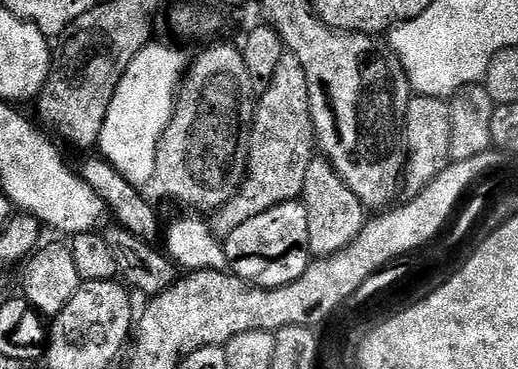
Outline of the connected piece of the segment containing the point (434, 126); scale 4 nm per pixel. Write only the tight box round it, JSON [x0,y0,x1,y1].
[401,94,452,197]

